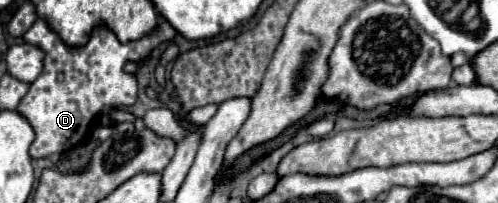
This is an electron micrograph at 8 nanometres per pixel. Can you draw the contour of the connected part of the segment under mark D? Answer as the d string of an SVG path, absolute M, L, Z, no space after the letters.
M36 19L34 25L24 33L24 43L36 45L44 51L44 69L40 77L30 83L28 93L18 105L18 113L32 125L36 139L32 141L28 153L32 159L42 159L52 153L66 153L78 147L90 129L90 123L96 115L104 113L108 107L134 105L138 83L134 75L124 73L126 61L140 61L154 47L172 39L176 31L160 19L160 25L154 33L122 45L112 31L106 27L94 29L88 45L72 49L66 47L58 35L48 27L44 19Z

